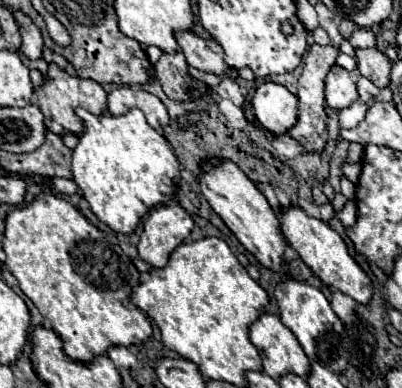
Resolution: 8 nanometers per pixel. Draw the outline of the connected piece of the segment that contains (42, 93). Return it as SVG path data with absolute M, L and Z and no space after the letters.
M50 64L44 86L34 90L34 102L38 104L38 108L44 114L46 128L54 134L60 134L60 136L66 134L66 132L72 132L76 136L82 134L84 126L82 126L82 118L78 118L76 112L74 112L76 106L82 106L92 114L104 114L106 112L106 94L104 94L104 88L98 82L84 80L84 78L78 78L78 76L70 76L56 64Z

